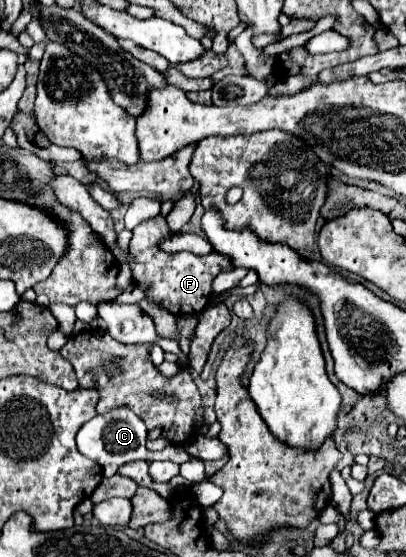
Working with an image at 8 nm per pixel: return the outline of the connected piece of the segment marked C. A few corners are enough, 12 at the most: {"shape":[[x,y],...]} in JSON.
{"shape":[[128,407],[96,415],[76,435],[78,451],[106,477],[128,461],[182,464],[183,446],[146,449],[146,425]]}

